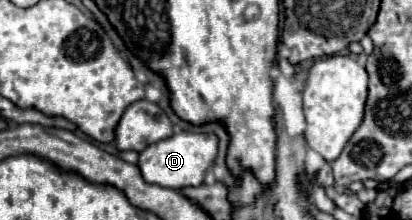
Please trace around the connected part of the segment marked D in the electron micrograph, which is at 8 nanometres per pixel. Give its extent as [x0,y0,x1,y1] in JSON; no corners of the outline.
[138,131,218,189]

